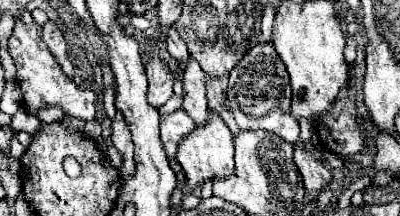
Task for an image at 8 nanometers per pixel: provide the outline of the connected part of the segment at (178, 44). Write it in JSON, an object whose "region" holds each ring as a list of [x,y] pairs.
{"region":[[[170,26],[168,30],[166,30],[166,48],[168,48],[168,52],[172,54],[172,58],[176,58],[176,60],[188,60],[190,58],[190,54],[188,54],[188,50],[186,50],[186,44],[184,44],[184,40],[178,36],[178,32],[176,32],[176,28],[174,26]]]}

